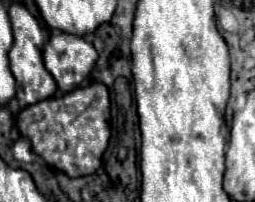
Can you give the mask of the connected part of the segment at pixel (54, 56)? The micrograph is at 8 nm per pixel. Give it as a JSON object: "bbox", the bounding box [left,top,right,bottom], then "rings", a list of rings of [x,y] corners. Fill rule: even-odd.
{"bbox":[43,33,97,91],"rings":[[[57,33],[43,47],[43,61],[61,91],[77,89],[93,69],[97,51],[83,37]]]}

